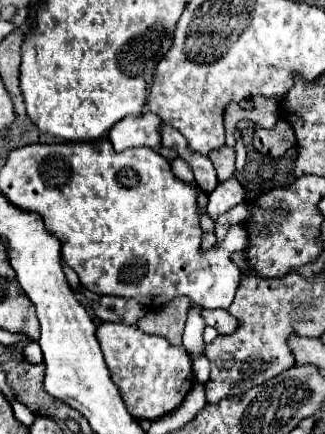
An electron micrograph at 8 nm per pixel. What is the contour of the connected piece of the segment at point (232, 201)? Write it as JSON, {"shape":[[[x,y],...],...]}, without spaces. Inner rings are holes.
{"shape":[[[231,177],[227,181],[221,181],[217,185],[217,189],[213,193],[209,193],[207,213],[211,215],[211,219],[217,219],[221,213],[229,211],[231,207],[235,207],[243,201],[245,201],[245,189],[235,177]]]}

